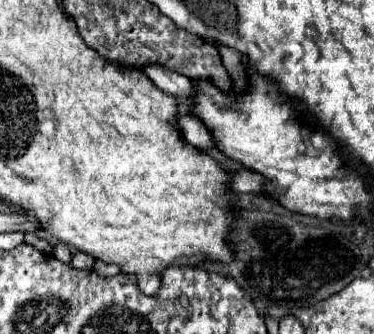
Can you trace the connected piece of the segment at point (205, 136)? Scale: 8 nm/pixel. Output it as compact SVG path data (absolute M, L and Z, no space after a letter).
M179 113L179 127L181 127L185 141L189 141L191 145L195 145L195 147L215 147L211 131L197 117Z

